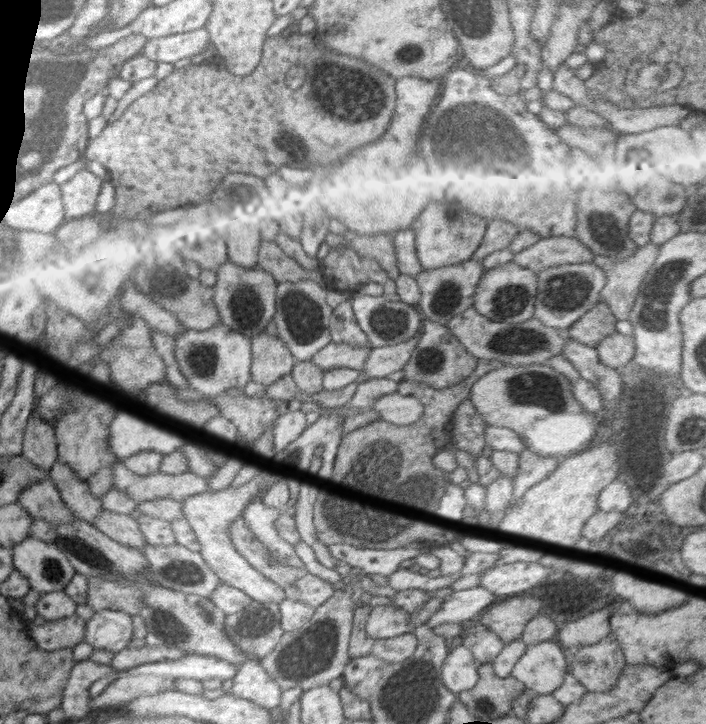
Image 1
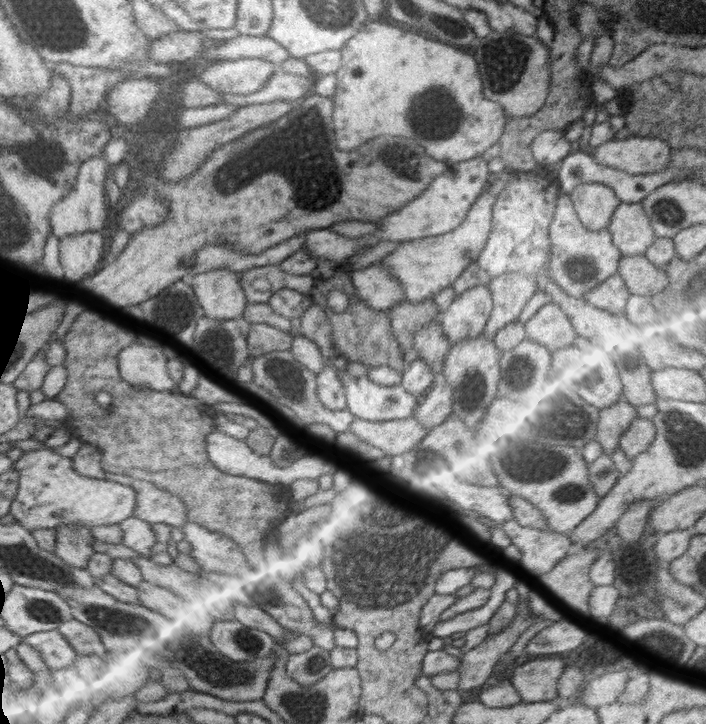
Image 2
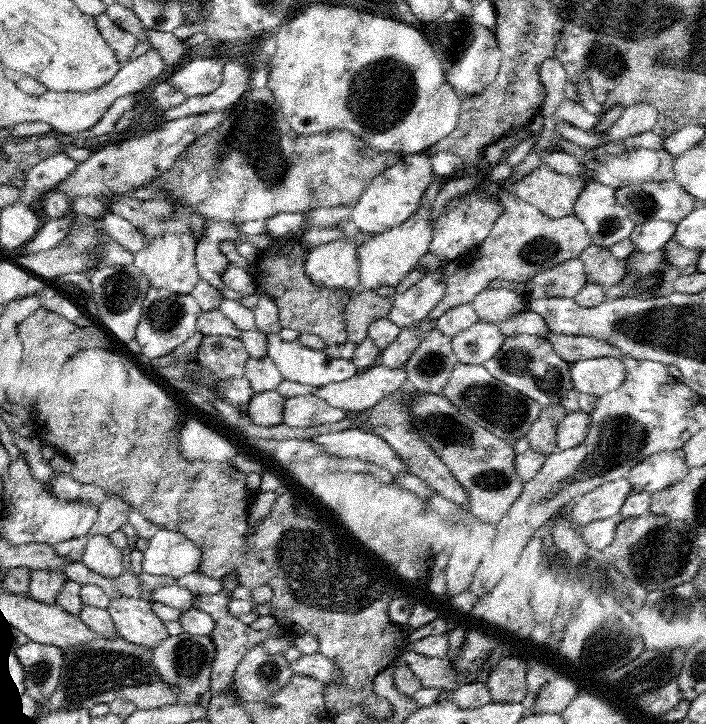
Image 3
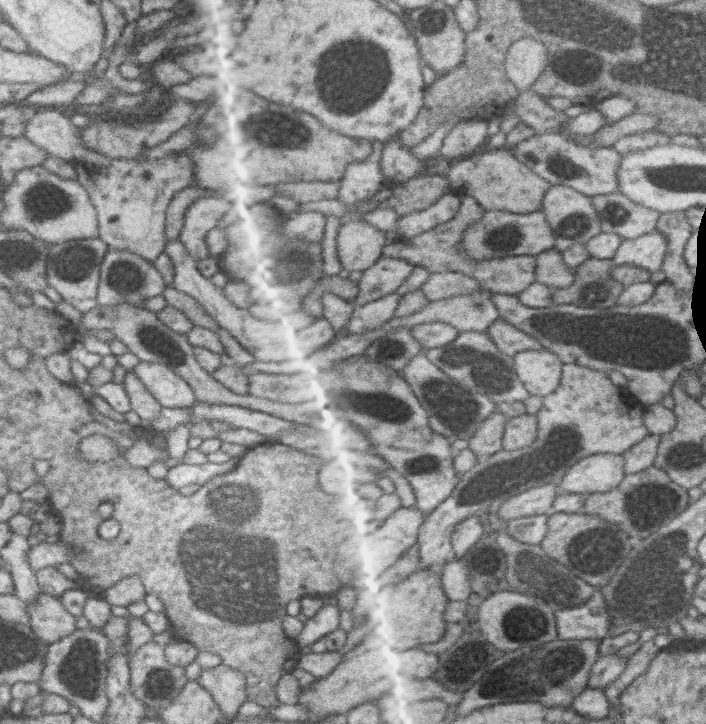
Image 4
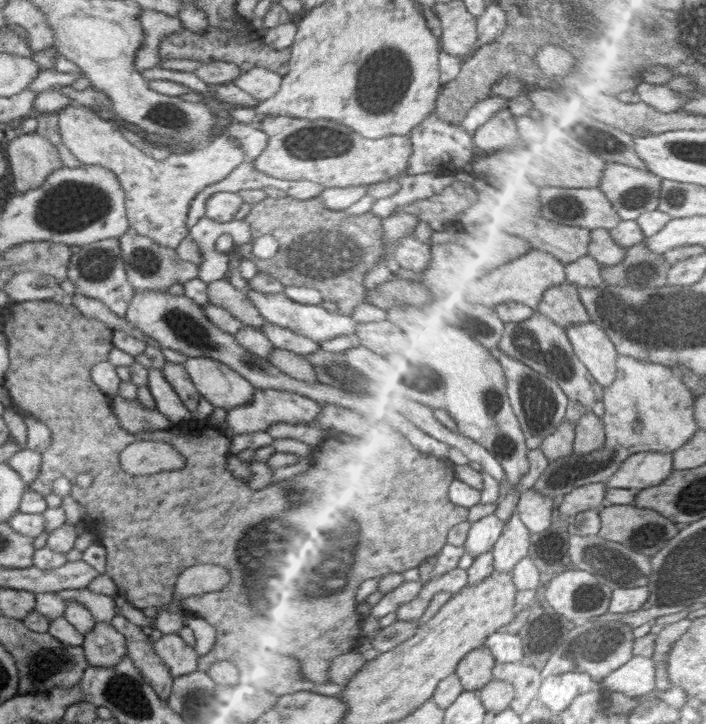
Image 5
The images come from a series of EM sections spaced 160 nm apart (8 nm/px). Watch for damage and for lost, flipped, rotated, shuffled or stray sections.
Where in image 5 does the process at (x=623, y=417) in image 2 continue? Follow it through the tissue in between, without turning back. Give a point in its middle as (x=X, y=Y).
(x=563, y=442)

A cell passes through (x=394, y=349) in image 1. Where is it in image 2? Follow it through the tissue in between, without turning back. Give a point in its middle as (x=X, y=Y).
(x=436, y=408)

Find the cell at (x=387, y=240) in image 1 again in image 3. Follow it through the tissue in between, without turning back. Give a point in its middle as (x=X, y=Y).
(x=364, y=308)

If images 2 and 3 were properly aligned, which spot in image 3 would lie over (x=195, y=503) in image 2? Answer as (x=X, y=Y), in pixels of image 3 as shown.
(x=157, y=501)

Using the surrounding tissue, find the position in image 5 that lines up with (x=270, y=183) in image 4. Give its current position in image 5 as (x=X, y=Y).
(x=311, y=187)

